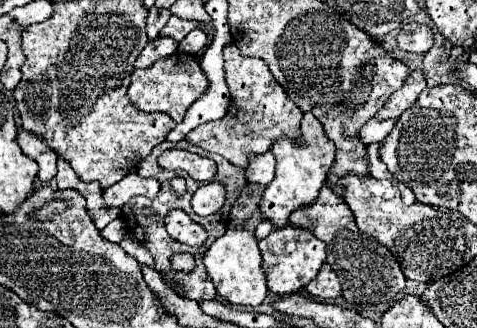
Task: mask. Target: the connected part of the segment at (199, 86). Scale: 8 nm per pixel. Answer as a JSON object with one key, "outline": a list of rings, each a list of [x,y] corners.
{"outline":[[[177,51],[171,57],[159,59],[149,69],[135,69],[129,85],[129,99],[141,111],[159,111],[173,117],[175,123],[181,123],[187,109],[201,97],[201,93],[209,87],[205,73],[201,71],[199,59],[195,55],[187,55]]]}

